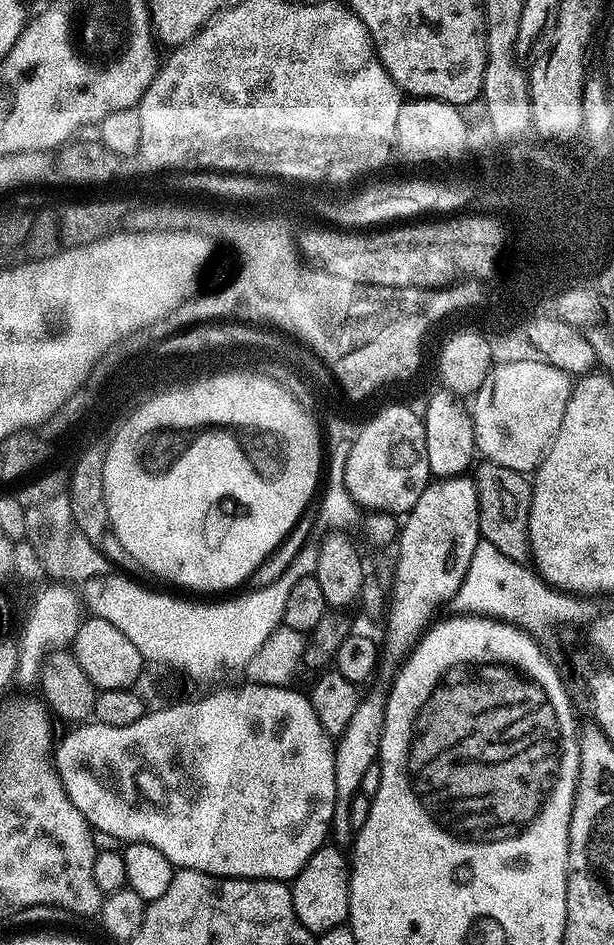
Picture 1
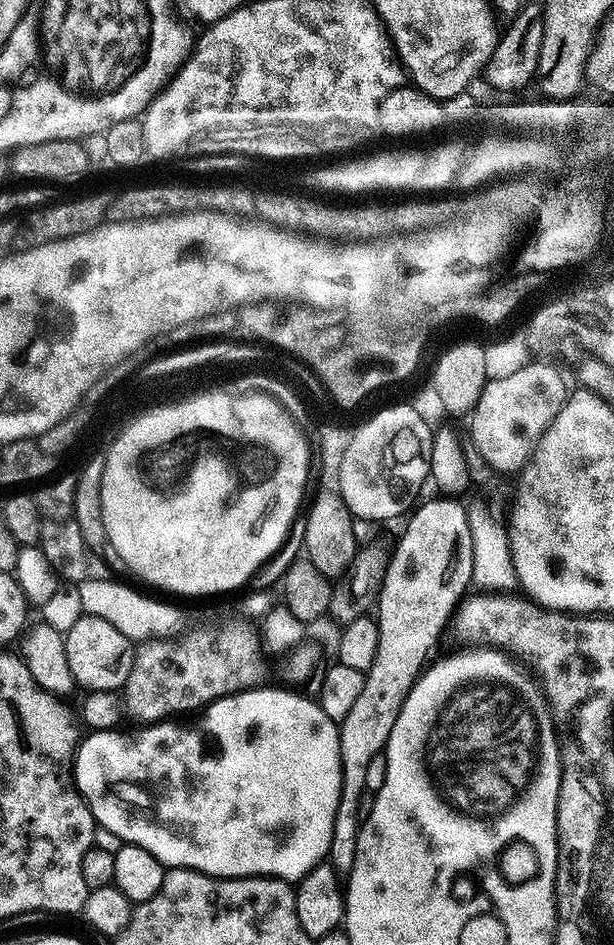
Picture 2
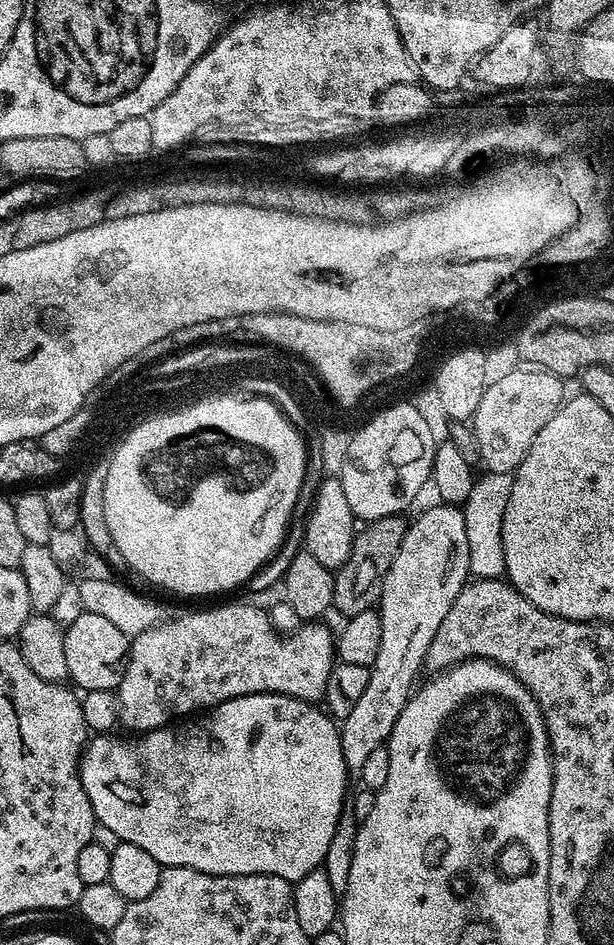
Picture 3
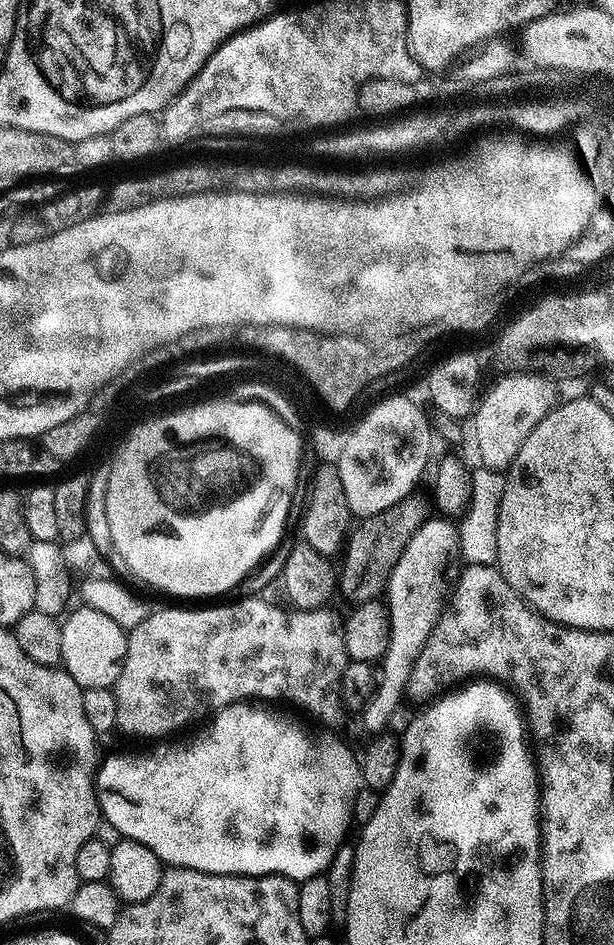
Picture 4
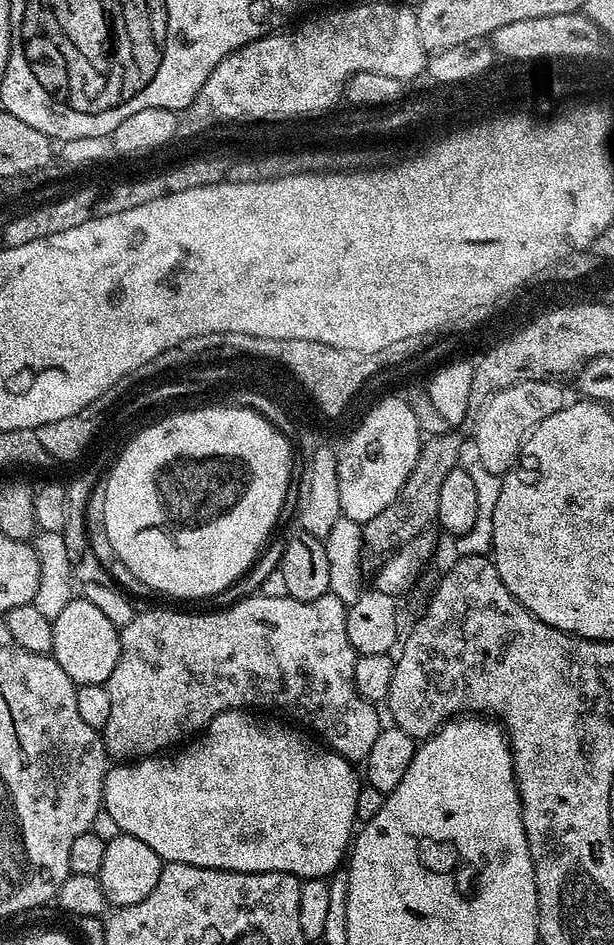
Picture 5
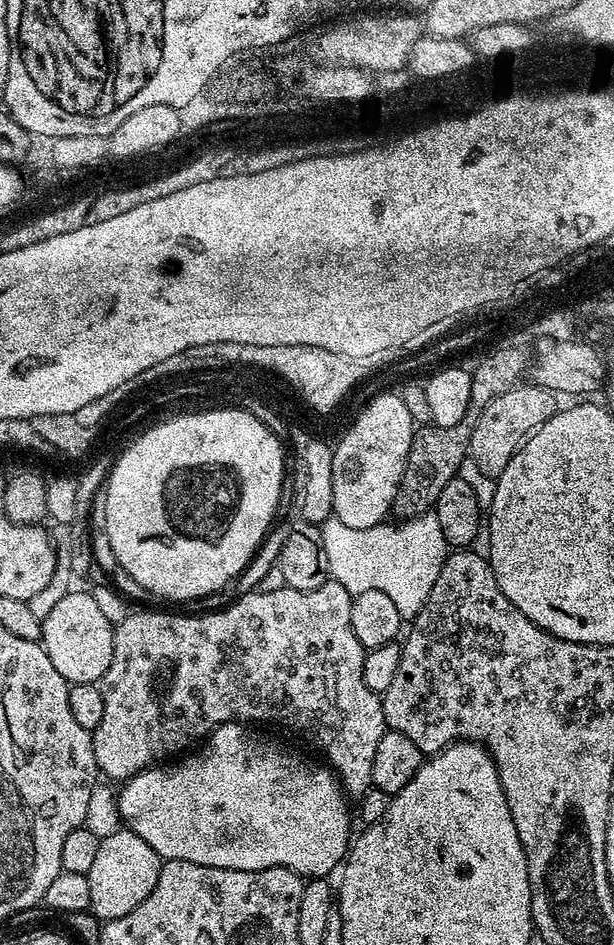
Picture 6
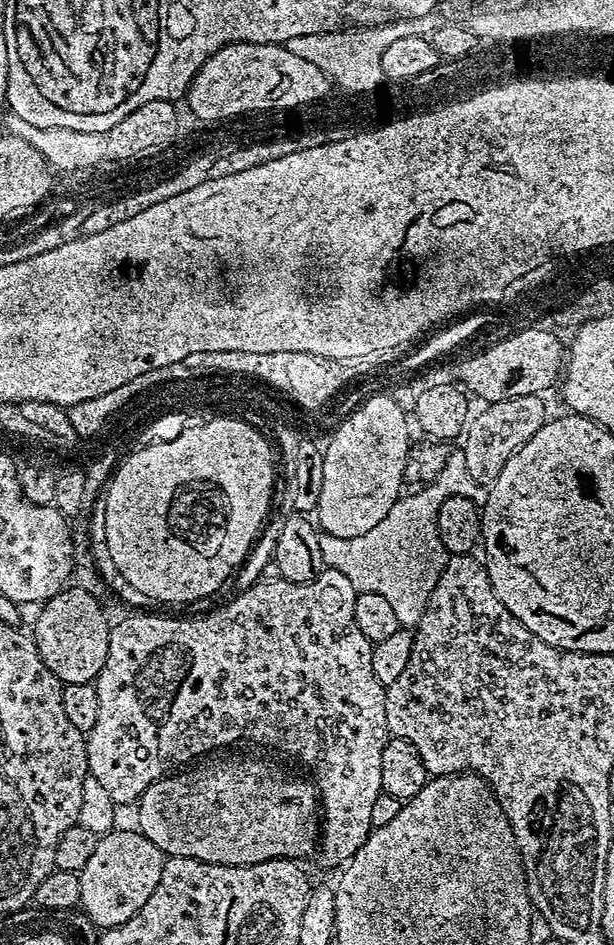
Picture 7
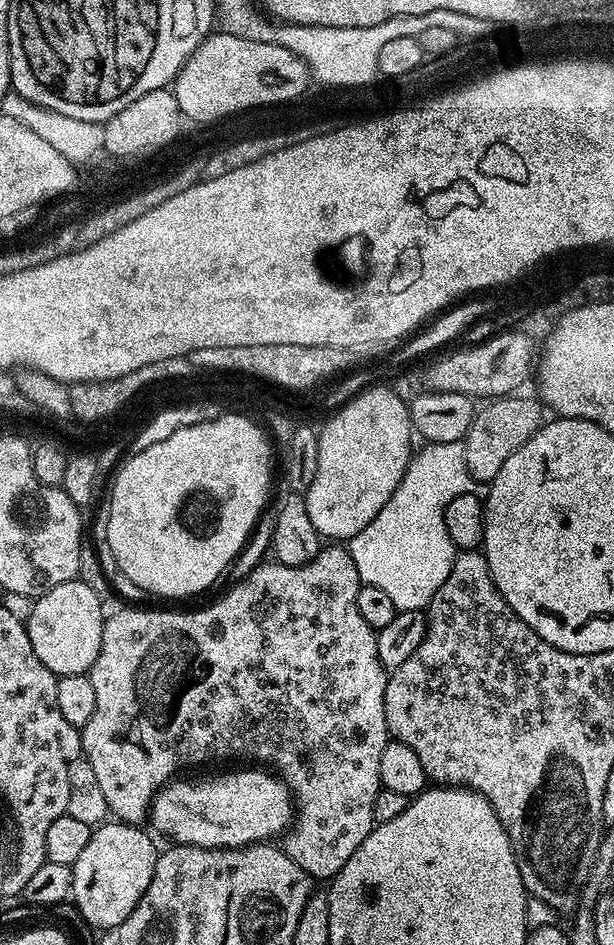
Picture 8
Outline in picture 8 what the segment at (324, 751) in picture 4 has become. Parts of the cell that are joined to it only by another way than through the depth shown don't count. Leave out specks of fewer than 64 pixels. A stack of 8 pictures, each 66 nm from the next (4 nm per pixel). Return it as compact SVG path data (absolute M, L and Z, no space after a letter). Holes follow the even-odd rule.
M256 766L237 768L240 768L237 772L224 772L205 780L176 778L165 784L152 799L150 824L162 835L169 836L173 845L189 844L199 848L247 848L251 844L271 841L271 836L287 833L294 820L294 797L287 784L274 774L267 776L264 773L267 771Z

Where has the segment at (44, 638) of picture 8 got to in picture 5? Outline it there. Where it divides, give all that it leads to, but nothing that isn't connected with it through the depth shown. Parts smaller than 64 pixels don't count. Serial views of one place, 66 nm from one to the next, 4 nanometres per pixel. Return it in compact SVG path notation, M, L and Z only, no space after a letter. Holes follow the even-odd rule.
M73 598L56 620L52 622L54 630L54 646L51 655L56 657L58 666L70 674L77 686L82 684L107 685L110 674L114 674L114 666L118 666L120 657L120 634L116 625L102 614L90 602L83 598Z

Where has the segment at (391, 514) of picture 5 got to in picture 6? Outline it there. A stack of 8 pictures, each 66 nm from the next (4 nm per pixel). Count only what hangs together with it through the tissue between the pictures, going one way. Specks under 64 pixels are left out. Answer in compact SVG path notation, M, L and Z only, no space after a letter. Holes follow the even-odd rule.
M466 408L462 421L456 426L438 427L431 424L413 431L410 453L407 454L403 470L403 482L392 503L391 513L397 519L412 519L413 516L420 516L435 507L443 487L457 477L461 464L467 459L470 435L473 434L480 418L481 412Z

